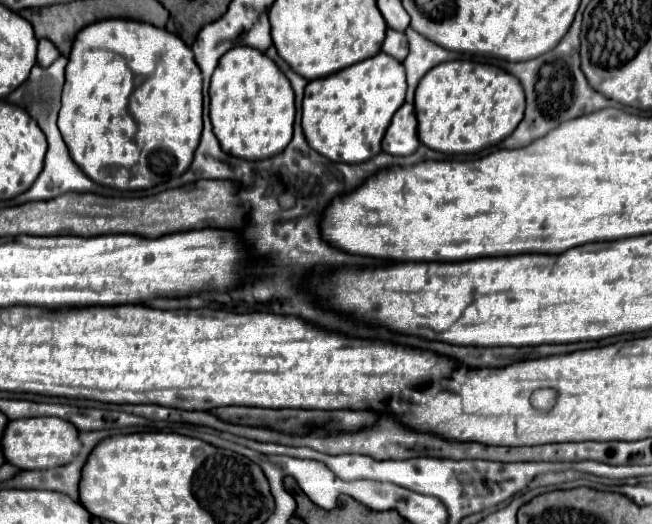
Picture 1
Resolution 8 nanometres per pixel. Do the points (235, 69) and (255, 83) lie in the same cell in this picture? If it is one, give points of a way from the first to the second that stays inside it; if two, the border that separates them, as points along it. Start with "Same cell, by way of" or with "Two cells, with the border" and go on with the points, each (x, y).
Same cell, by way of (253, 76)

